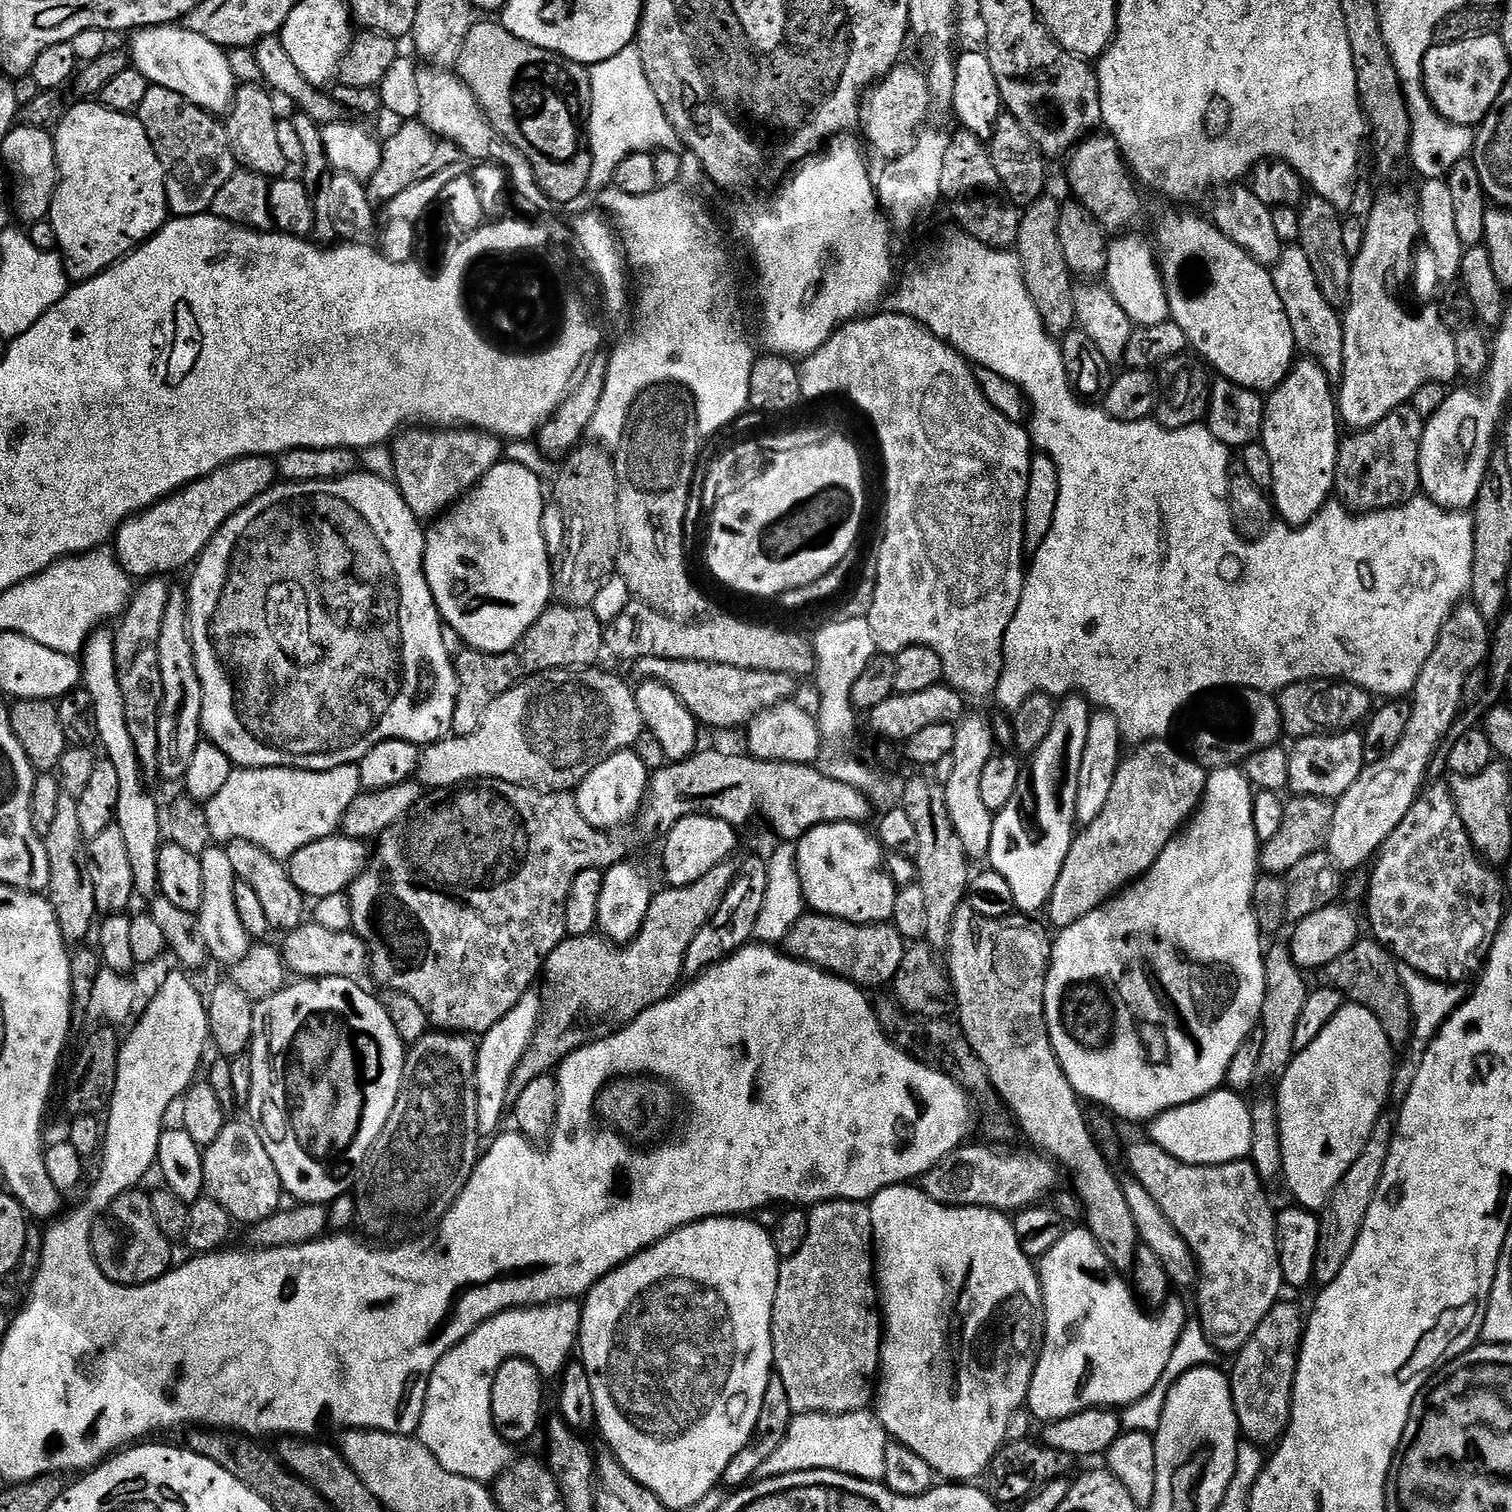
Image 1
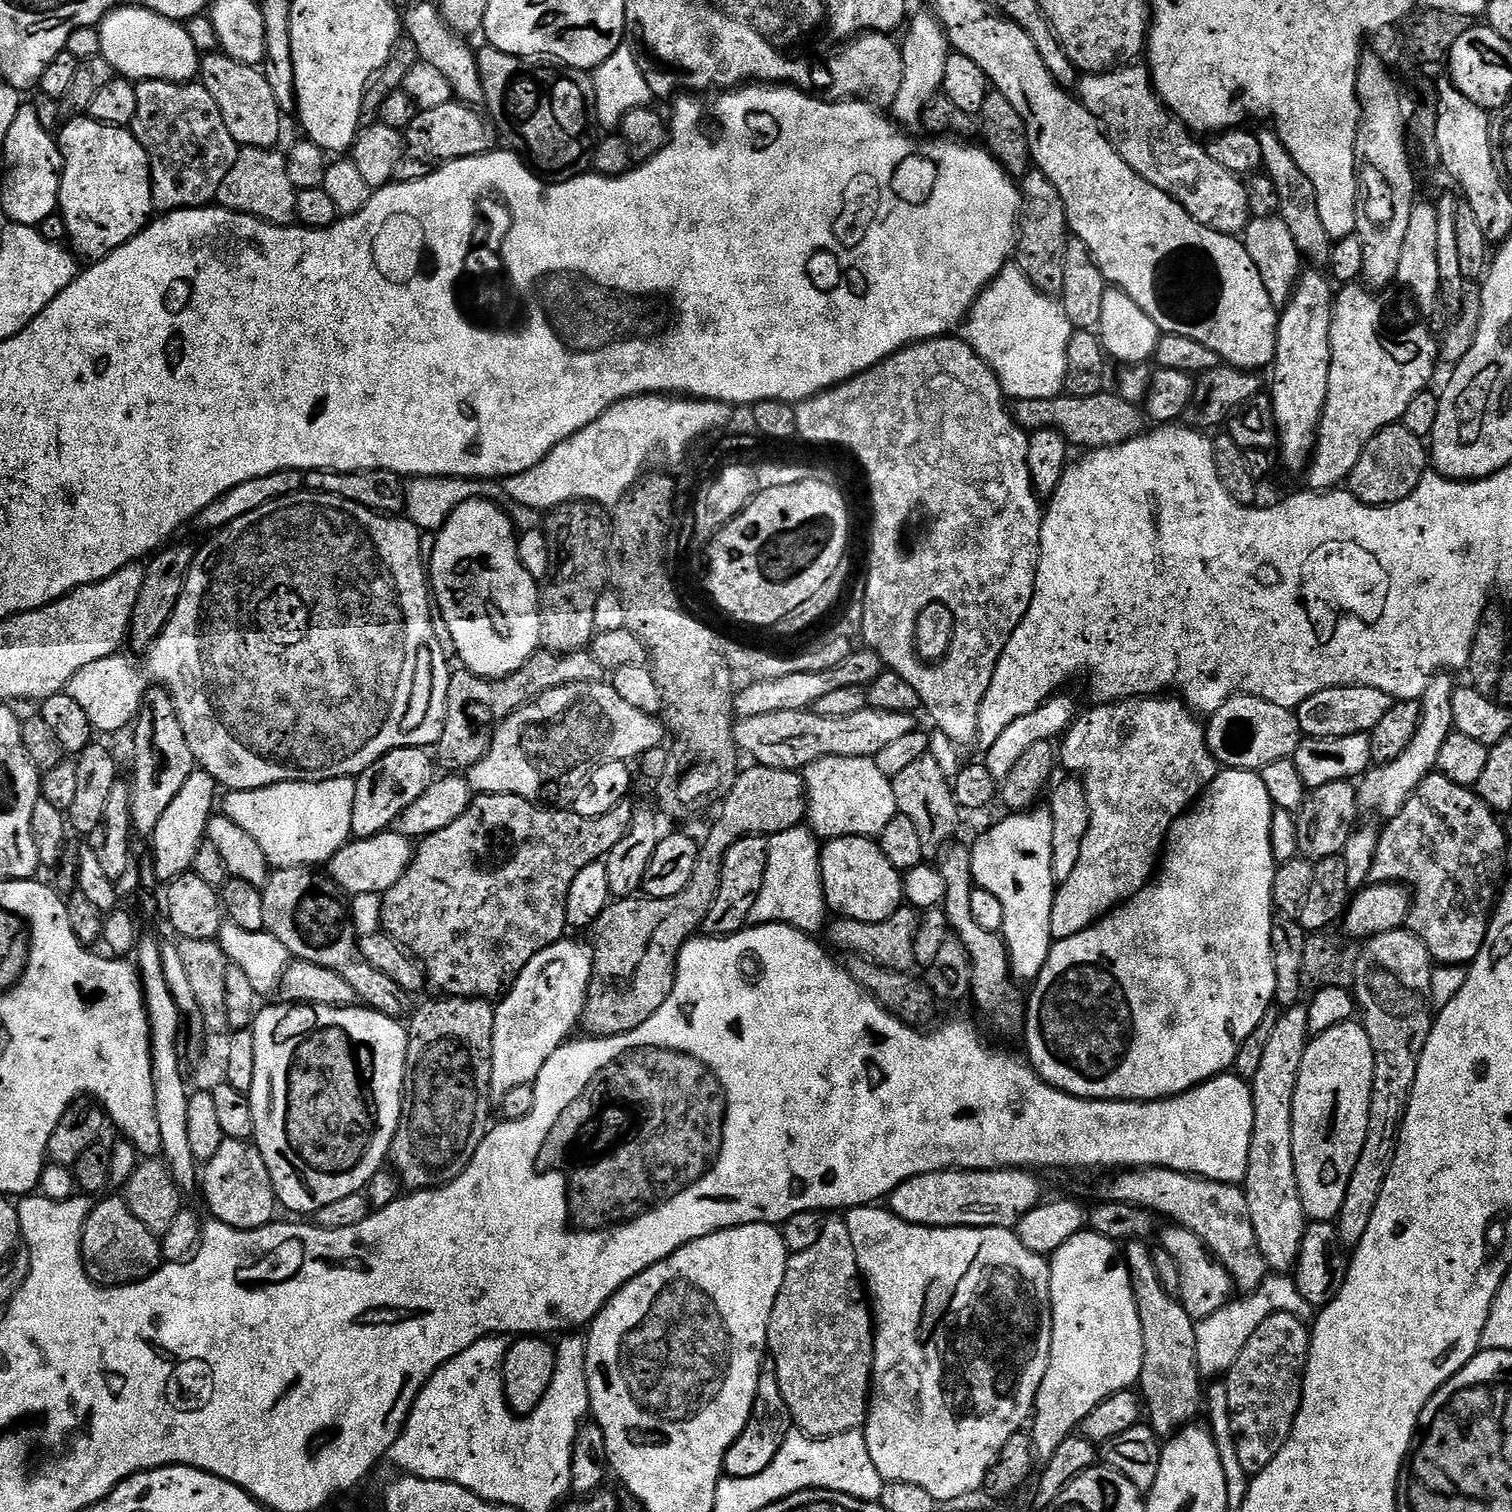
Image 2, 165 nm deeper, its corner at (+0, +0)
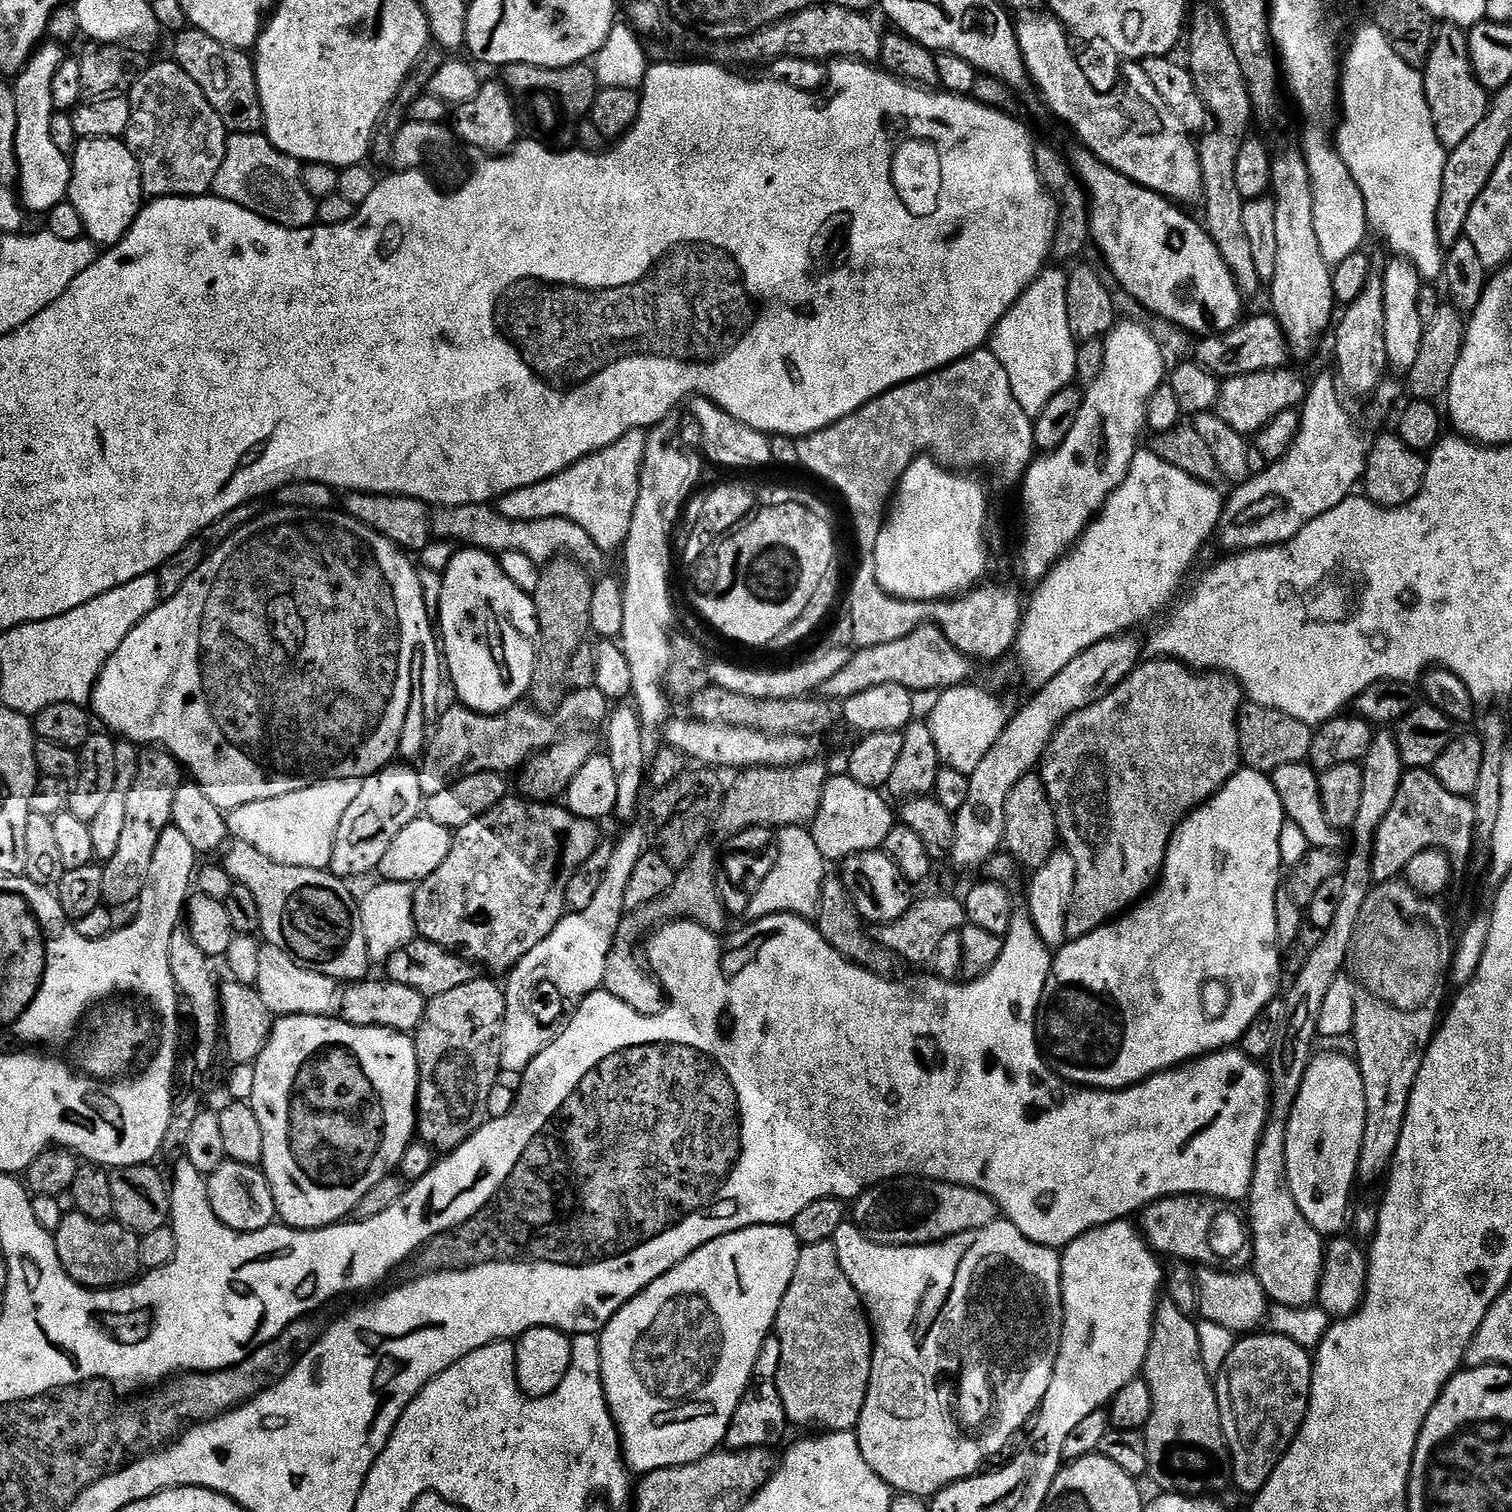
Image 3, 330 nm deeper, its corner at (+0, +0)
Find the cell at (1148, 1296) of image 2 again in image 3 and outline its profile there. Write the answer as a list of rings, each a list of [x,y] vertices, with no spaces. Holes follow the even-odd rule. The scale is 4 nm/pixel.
[[[1167,1298],[1161,1299],[1156,1305],[1156,1316],[1152,1319],[1152,1337],[1144,1359],[1142,1378],[1150,1386],[1150,1394],[1154,1394],[1154,1410],[1150,1410],[1150,1422],[1142,1429],[1146,1442],[1147,1479],[1152,1479],[1164,1494],[1203,1497],[1220,1494],[1216,1492],[1229,1487],[1232,1462],[1228,1455],[1228,1444],[1224,1441],[1214,1376],[1207,1372],[1202,1362],[1197,1321],[1182,1314],[1182,1310],[1178,1310],[1178,1306],[1174,1306],[1174,1302]]]

